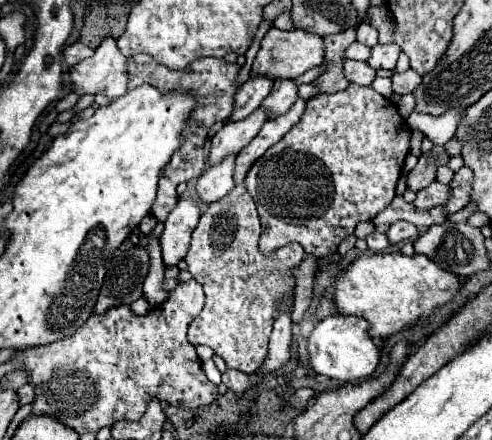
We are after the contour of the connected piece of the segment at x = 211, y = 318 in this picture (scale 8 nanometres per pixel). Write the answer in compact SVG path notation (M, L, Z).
M299 99L287 113L267 121L259 135L237 155L237 187L223 199L211 203L209 209L201 215L185 255L191 277L205 289L205 307L189 325L189 343L209 345L219 357L223 357L229 369L237 369L249 375L265 363L269 335L275 319L275 297L281 297L281 293L285 293L289 287L295 287L291 267L303 259L303 247L299 243L289 243L269 255L261 253L261 223L255 203L243 187L243 177L247 175L249 165L253 165L271 145L275 145L293 125L299 123L303 113L305 101Z

